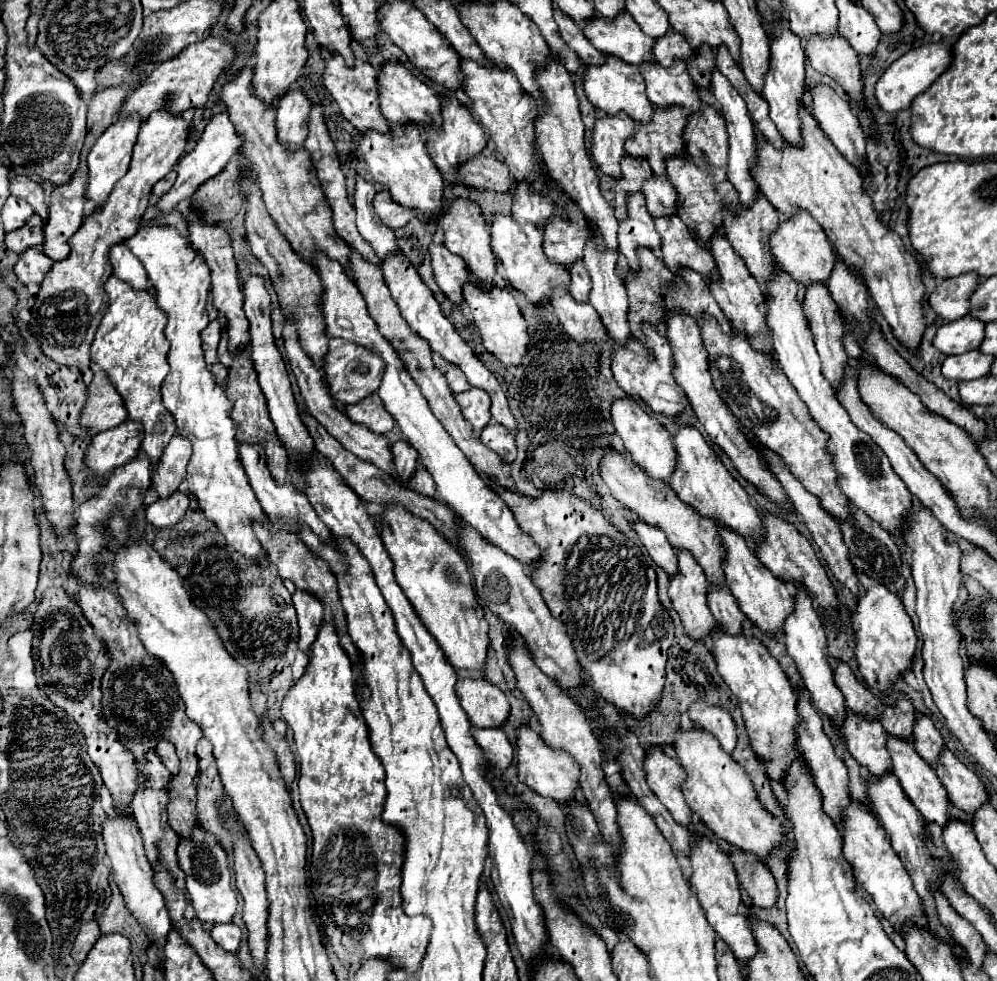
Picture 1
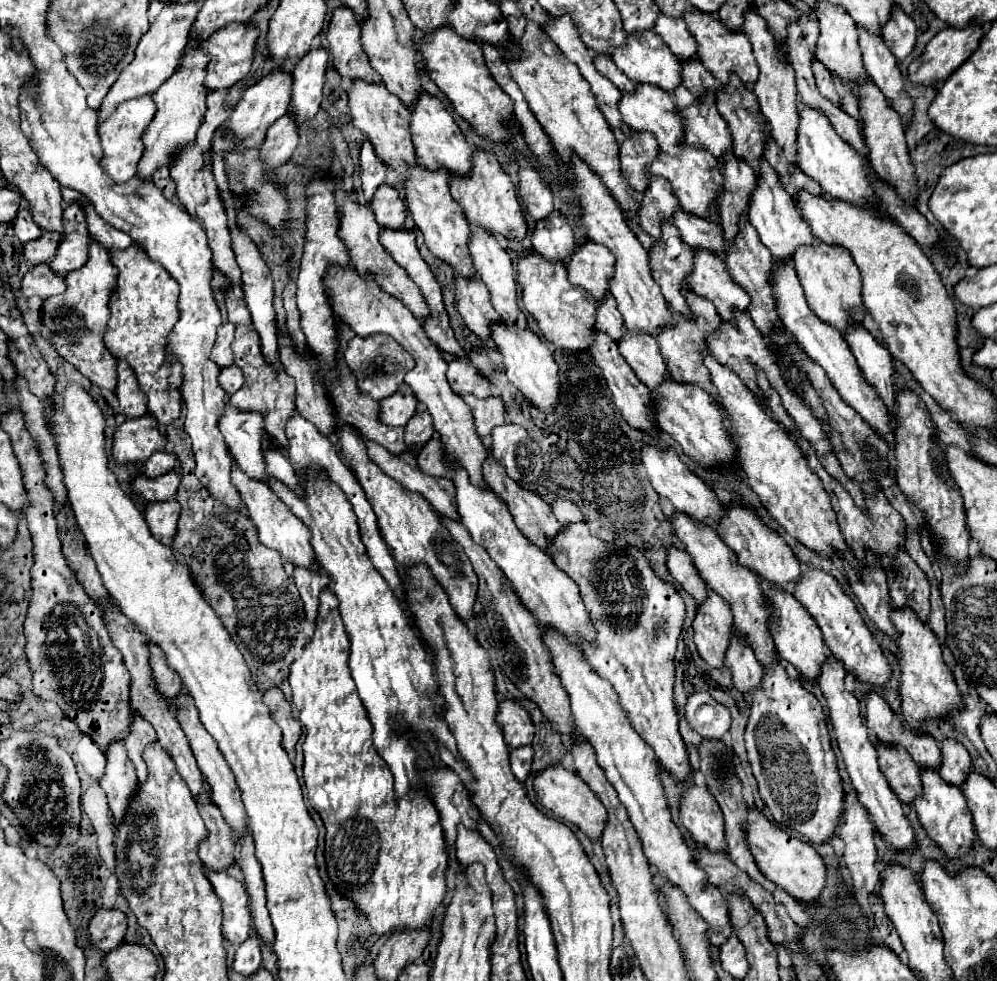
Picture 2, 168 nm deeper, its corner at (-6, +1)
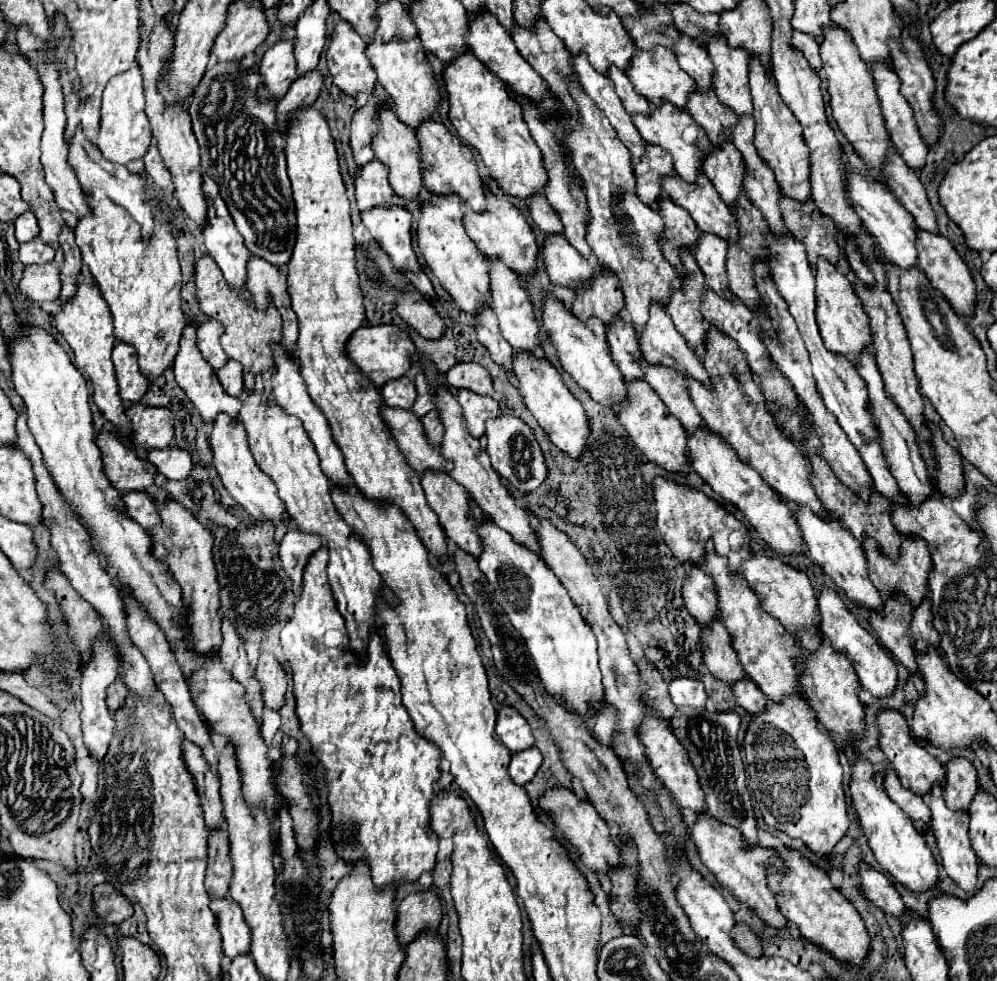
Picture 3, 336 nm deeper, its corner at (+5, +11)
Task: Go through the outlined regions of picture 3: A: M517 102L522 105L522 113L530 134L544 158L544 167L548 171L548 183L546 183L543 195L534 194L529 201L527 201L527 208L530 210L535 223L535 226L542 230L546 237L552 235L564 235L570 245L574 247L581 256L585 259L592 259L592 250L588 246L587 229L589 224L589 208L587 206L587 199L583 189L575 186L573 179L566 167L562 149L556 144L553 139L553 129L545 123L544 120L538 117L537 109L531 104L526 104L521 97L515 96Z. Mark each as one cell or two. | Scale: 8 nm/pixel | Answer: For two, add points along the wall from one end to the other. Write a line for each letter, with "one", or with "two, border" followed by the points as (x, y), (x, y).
A: two, border (544, 194), (546, 200), (559, 215), (563, 225), (563, 234)

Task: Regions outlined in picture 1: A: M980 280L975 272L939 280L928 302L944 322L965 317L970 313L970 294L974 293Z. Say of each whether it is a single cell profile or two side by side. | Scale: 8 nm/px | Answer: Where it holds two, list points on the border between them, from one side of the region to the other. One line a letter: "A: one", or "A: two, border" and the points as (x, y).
A: one

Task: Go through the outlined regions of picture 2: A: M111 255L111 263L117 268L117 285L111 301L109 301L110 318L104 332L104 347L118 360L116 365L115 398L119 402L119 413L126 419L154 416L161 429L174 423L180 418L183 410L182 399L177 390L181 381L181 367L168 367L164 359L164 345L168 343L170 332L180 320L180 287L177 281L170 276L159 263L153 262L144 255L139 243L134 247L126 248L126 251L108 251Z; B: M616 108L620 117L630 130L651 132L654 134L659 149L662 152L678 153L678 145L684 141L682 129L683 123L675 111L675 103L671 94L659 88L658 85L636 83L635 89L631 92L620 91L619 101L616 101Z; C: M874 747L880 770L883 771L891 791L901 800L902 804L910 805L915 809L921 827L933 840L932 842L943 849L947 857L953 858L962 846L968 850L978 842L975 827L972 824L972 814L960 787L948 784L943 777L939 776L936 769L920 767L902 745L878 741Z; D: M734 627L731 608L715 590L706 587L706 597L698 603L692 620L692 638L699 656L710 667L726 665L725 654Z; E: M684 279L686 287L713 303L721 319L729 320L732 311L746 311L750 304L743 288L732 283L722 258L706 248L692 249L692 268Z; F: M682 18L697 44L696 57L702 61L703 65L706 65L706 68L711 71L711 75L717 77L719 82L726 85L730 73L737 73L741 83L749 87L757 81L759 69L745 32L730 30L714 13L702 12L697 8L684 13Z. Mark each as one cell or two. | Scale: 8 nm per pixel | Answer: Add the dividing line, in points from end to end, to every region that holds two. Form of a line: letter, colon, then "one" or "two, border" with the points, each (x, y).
A: two, border (118, 361), (122, 360), (131, 368), (139, 390), (147, 400), (146, 410), (148, 414)
B: one
C: two, border (920, 767), (918, 773), (920, 791), (910, 804)
D: one
E: one
F: one

